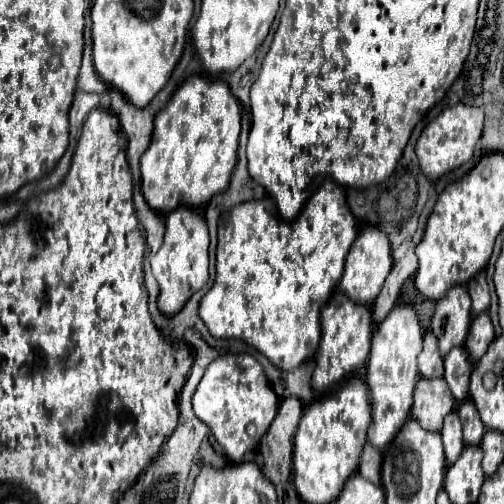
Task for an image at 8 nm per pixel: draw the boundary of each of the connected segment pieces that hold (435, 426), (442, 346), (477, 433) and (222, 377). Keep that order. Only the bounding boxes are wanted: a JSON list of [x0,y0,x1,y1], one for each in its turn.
[[414,378,454,432],[432,286,470,356],[458,400,486,446],[192,354,280,464]]

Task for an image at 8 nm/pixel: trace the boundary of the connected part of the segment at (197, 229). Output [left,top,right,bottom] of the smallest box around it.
[150,208,208,316]

